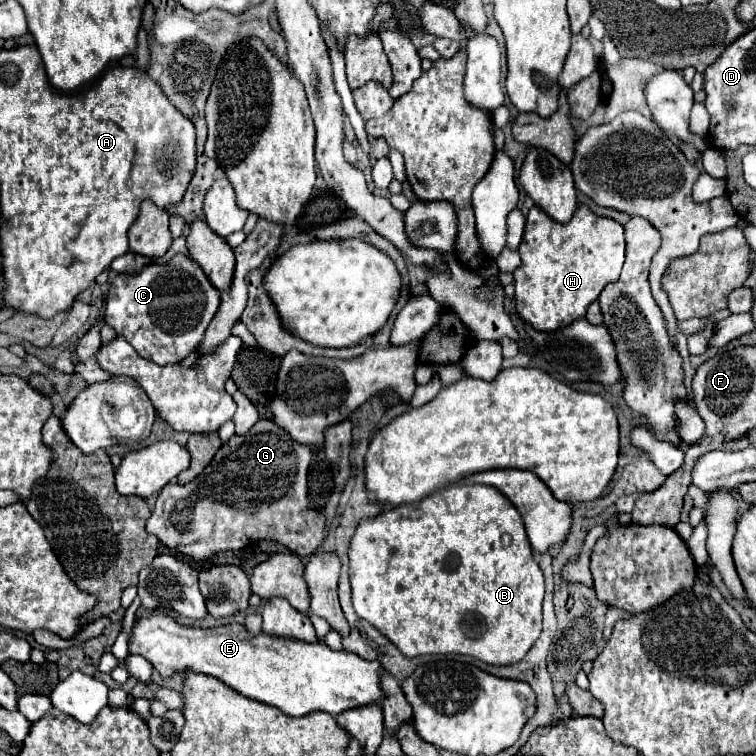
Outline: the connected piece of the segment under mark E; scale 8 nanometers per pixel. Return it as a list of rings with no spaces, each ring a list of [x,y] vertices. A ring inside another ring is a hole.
[[[151,613],[131,627],[129,653],[143,655],[161,677],[173,673],[203,673],[221,679],[237,693],[281,709],[291,717],[303,717],[313,711],[325,711],[337,717],[345,709],[383,701],[379,687],[381,665],[365,661],[355,653],[333,651],[325,643],[271,637],[267,633],[251,635],[247,627],[229,623],[213,629],[185,627],[165,613]]]

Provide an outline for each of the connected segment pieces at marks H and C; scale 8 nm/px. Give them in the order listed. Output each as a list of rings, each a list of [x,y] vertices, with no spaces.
[[[581,205],[567,225],[555,223],[545,211],[533,207],[527,215],[525,235],[519,245],[521,265],[515,275],[515,311],[537,331],[557,331],[585,317],[587,307],[607,283],[615,283],[625,259],[623,227],[597,217]]]
[[[175,255],[169,263],[151,263],[141,273],[117,275],[107,295],[105,323],[123,335],[133,349],[157,365],[181,363],[193,353],[219,309],[221,297],[203,269],[187,255]]]

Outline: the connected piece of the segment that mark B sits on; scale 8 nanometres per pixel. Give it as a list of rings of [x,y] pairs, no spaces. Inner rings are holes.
[[[453,483],[453,485],[437,489],[435,493],[423,497],[421,501],[399,505],[371,519],[363,519],[357,525],[357,531],[351,539],[349,561],[351,561],[349,575],[351,575],[355,613],[361,619],[369,621],[373,627],[377,627],[405,657],[417,657],[417,655],[429,655],[429,653],[461,653],[461,655],[475,657],[489,665],[513,665],[527,655],[527,651],[533,647],[533,643],[541,635],[541,601],[543,601],[543,591],[545,591],[543,573],[537,561],[533,559],[533,549],[525,535],[525,527],[523,527],[519,511],[495,487]]]

